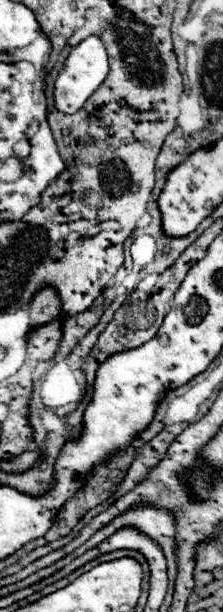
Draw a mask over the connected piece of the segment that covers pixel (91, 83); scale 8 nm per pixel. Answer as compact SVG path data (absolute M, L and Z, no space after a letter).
M97 36L85 38L79 46L71 50L63 70L55 80L55 106L65 114L75 114L87 102L87 98L101 86L107 72L109 72L109 64L107 64L107 52L103 42Z

